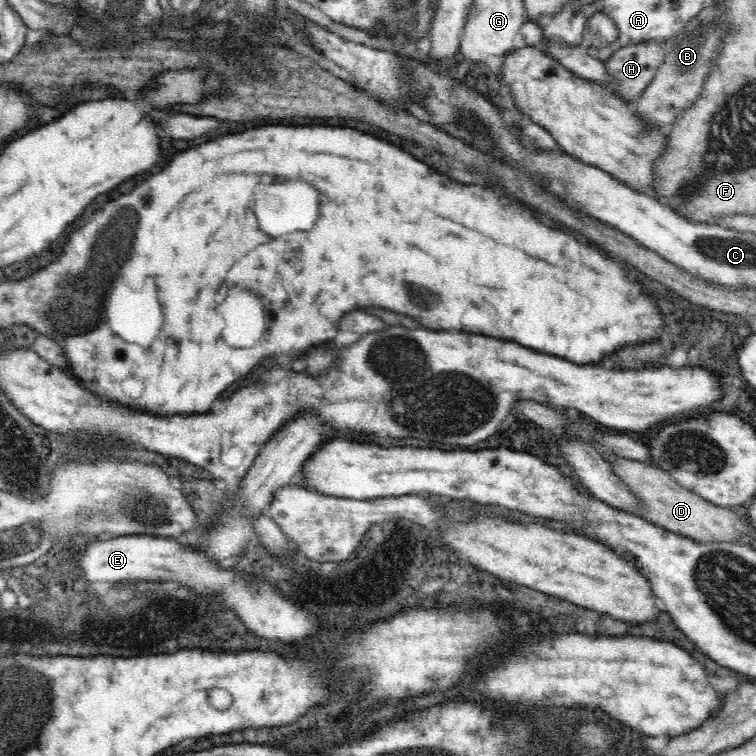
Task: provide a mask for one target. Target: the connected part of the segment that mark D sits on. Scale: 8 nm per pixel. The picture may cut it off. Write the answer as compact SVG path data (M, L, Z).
M616 454L616 458L611 456L607 461L616 476L622 479L624 484L630 487L632 493L638 496L638 501L640 501L638 511L644 509L644 512L638 516L647 521L678 535L689 536L698 542L737 543L738 536L745 534L745 532L736 530L736 522L739 520L738 514L734 514L730 508L708 502L694 491L678 485L670 473L664 469L654 464L628 460L618 454Z

